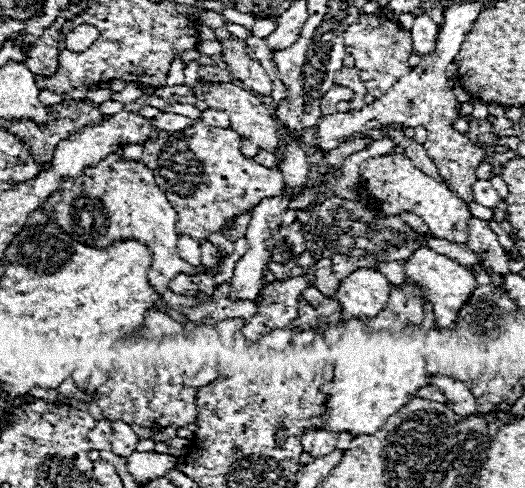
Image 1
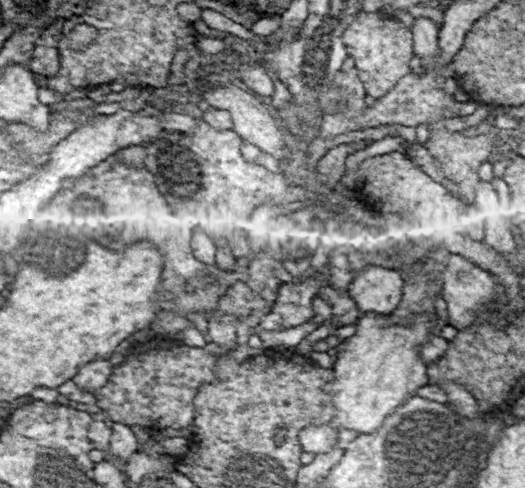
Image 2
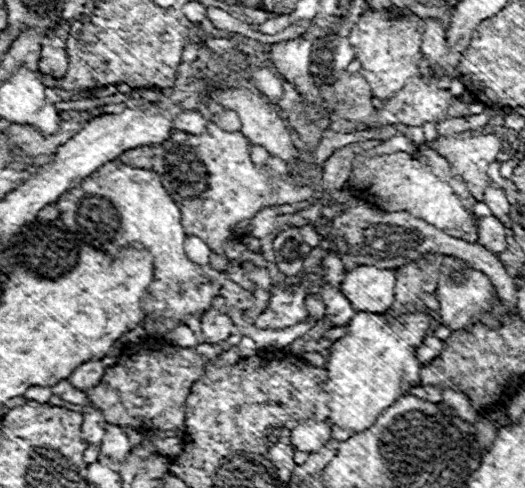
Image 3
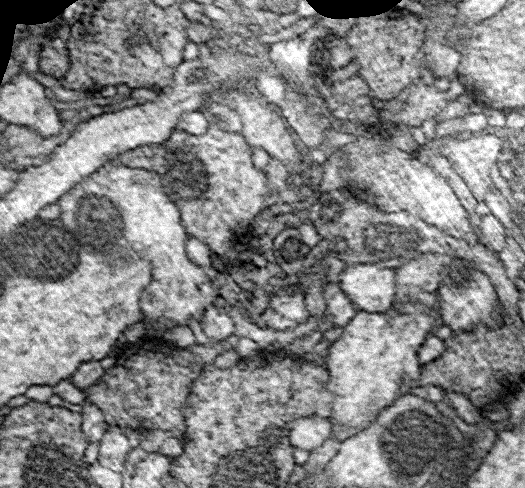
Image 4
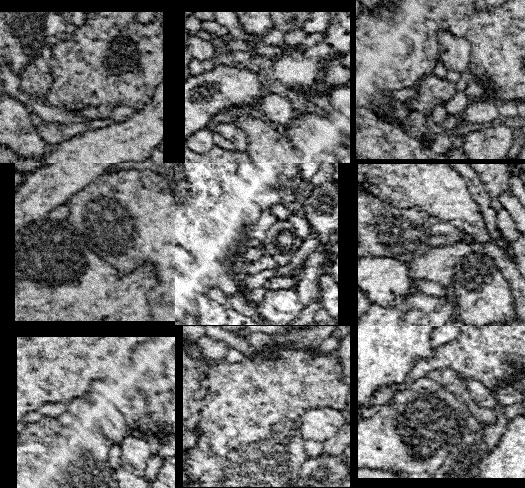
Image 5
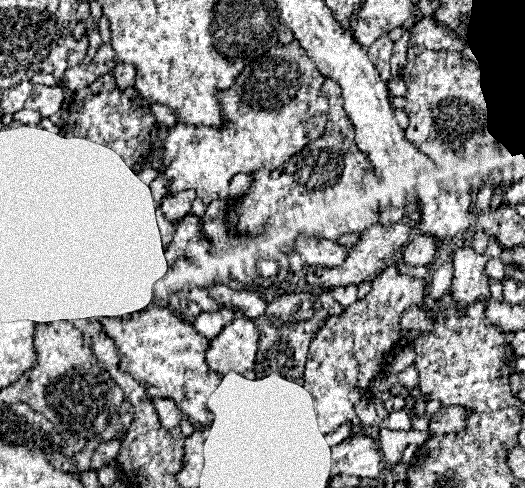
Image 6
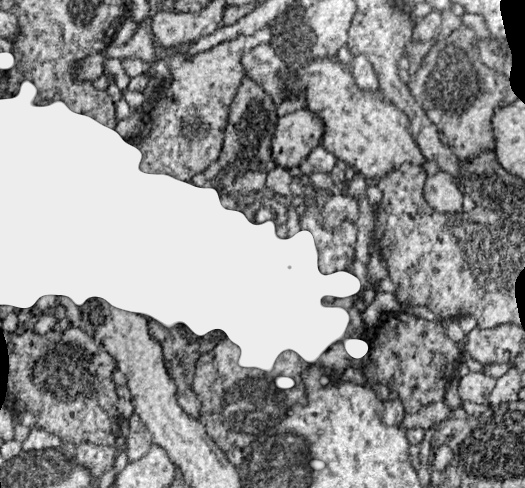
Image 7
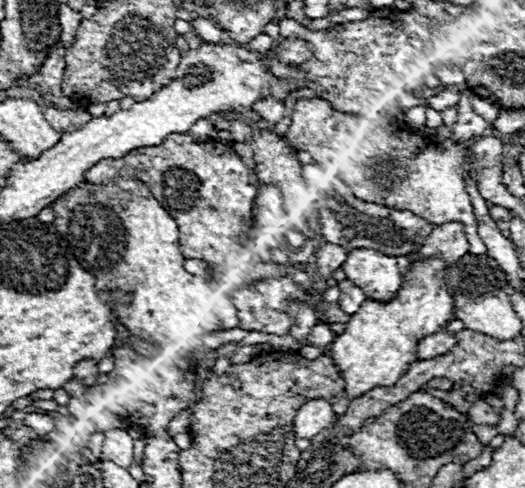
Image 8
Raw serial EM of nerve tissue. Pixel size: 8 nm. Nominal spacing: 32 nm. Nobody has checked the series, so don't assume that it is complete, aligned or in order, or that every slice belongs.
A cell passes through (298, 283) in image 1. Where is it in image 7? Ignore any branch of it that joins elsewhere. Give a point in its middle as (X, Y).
(339, 207)

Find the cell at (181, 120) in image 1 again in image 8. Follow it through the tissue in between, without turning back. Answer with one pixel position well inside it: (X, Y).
(203, 131)

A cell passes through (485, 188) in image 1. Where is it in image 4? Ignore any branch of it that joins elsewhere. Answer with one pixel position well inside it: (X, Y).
(502, 210)

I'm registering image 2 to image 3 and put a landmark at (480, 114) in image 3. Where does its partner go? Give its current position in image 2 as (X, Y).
(473, 114)

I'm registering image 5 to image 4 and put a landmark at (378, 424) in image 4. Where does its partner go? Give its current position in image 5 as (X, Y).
(391, 407)

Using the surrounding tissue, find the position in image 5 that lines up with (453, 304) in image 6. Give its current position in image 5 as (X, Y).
(332, 81)

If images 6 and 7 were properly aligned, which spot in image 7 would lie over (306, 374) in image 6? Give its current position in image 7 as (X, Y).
(225, 113)

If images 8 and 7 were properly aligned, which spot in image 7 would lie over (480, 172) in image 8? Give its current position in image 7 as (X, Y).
(190, 35)

